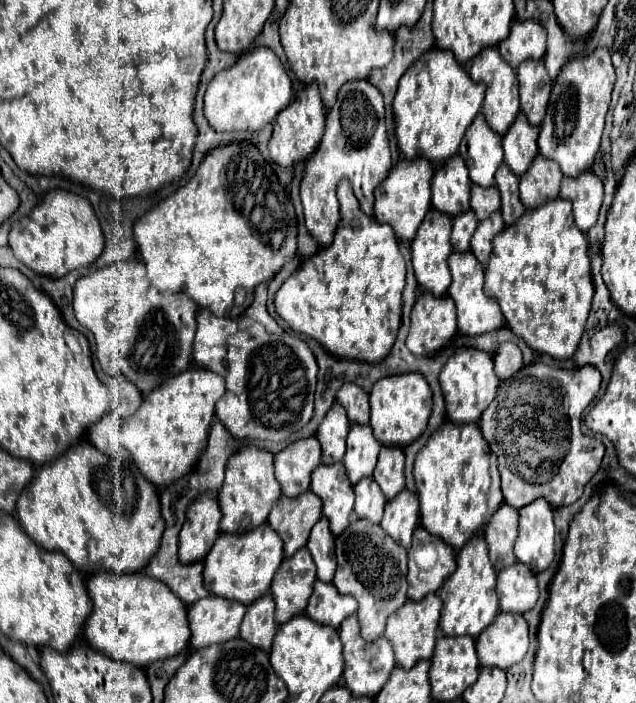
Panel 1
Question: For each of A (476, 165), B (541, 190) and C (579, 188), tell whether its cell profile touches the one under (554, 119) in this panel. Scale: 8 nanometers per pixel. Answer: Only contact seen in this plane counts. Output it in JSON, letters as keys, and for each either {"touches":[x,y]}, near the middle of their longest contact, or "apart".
{"A":"apart","B":{"touches":[553,161]},"C":{"touches":[577,174]}}

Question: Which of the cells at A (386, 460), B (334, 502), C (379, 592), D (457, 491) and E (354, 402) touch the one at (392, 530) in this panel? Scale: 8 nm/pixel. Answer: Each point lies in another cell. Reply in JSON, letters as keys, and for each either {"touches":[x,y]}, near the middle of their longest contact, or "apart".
{"A":{"touches":[396,495]},"B":"apart","C":{"touches":[391,537]},"D":{"touches":[418,507]},"E":"apart"}

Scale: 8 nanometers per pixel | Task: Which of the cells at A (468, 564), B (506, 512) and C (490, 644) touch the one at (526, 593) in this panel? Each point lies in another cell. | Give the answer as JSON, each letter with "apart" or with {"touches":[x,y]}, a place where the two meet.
{"A":{"touches":[496,593]},"B":{"touches":[506,567]},"C":{"touches":[511,612]}}

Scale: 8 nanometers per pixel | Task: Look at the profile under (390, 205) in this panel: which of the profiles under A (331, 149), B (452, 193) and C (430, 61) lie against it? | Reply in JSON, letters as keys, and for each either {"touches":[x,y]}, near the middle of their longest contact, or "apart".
{"A":{"touches":[378,185]},"B":{"touches":[429,186]},"C":{"touches":[419,157]}}

